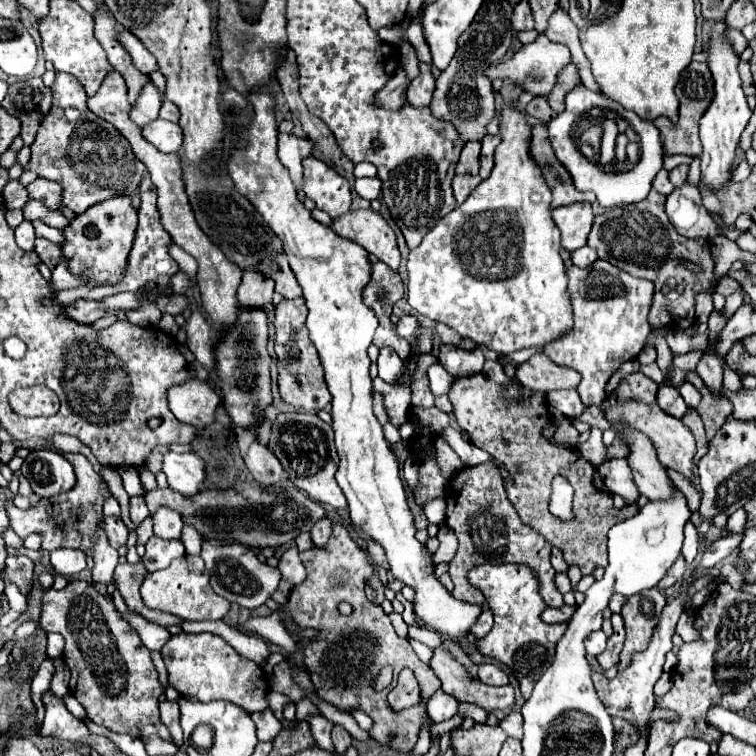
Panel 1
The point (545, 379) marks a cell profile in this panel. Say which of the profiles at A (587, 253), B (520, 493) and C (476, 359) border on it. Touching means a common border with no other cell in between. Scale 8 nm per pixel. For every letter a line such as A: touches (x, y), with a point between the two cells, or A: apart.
A: apart
B: touches (537, 390)
C: apart

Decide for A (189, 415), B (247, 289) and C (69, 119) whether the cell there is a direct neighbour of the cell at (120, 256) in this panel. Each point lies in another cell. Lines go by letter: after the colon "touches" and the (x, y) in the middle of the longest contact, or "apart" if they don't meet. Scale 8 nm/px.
A: apart
B: apart
C: touches (103, 201)

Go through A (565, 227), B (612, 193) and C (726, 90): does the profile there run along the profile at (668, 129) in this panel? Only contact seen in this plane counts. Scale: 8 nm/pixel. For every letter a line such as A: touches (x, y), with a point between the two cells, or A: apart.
A: apart
B: touches (659, 136)
C: touches (706, 108)

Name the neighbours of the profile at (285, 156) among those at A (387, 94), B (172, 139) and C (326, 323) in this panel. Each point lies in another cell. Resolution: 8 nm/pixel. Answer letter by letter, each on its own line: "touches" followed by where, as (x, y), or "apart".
A: apart
B: apart
C: touches (283, 164)

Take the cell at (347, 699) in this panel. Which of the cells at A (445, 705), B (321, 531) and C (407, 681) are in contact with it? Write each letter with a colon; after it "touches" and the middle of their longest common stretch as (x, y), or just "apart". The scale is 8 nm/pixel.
A: touches (431, 693)
B: touches (328, 538)
C: touches (396, 684)

